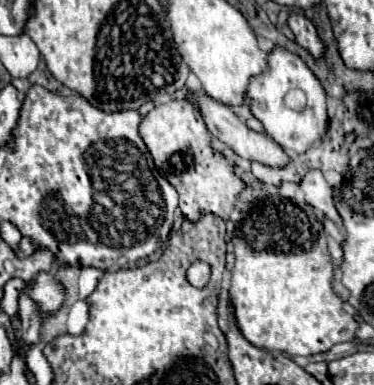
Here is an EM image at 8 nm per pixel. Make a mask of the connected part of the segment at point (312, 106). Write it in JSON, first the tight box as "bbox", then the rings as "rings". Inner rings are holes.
{"bbox":[245,47,327,153],"rings":[[[273,47],[267,55],[267,69],[255,77],[249,79],[249,87],[245,93],[245,107],[249,113],[263,123],[265,133],[279,143],[285,151],[295,151],[303,153],[307,147],[315,141],[319,141],[327,129],[327,105],[325,105],[325,89],[321,87],[319,79],[313,75],[313,71],[305,65],[301,57],[295,53],[283,49],[283,47]],[[291,89],[301,89],[305,93],[305,107],[301,111],[285,107],[283,97]]]}

